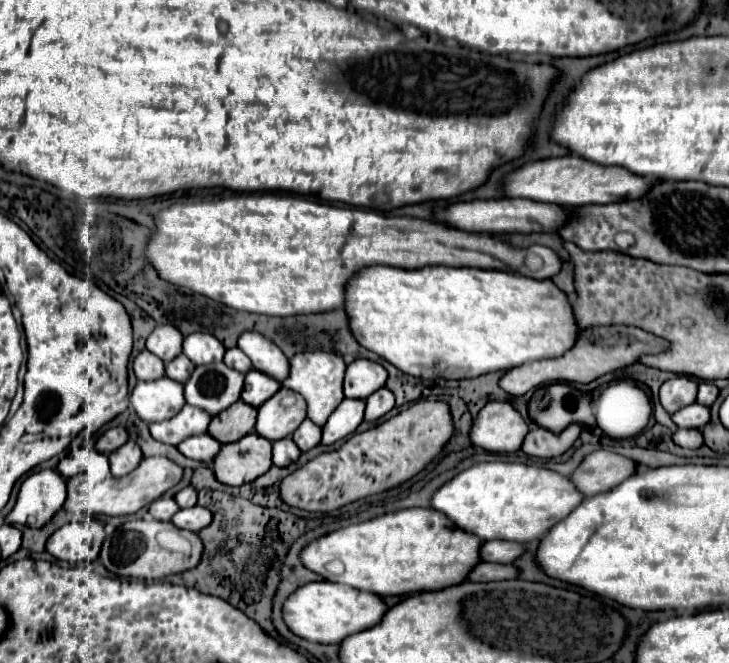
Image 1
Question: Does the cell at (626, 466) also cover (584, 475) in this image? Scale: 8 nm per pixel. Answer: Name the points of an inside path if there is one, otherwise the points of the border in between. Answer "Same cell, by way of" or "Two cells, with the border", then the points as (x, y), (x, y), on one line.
Same cell, by way of (605, 474)

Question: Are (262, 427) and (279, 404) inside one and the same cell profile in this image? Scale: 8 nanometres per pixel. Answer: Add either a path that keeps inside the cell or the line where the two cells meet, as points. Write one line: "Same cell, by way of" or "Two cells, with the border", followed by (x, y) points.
Same cell, by way of (268, 414)

